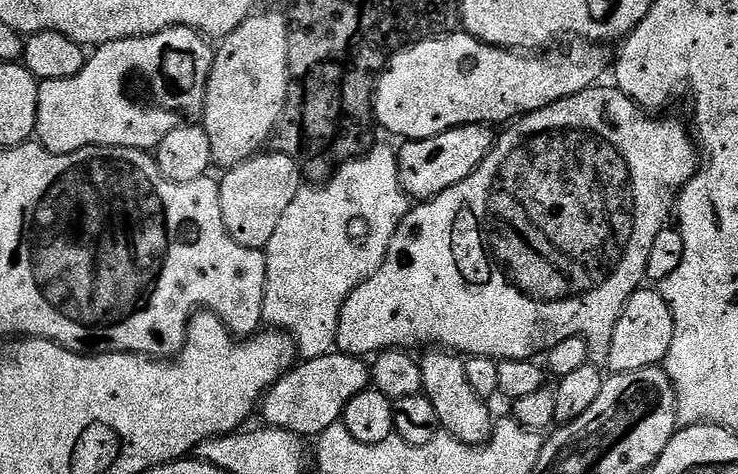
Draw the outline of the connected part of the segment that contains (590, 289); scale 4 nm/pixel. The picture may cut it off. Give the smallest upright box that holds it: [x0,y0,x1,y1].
[336,86,698,366]

